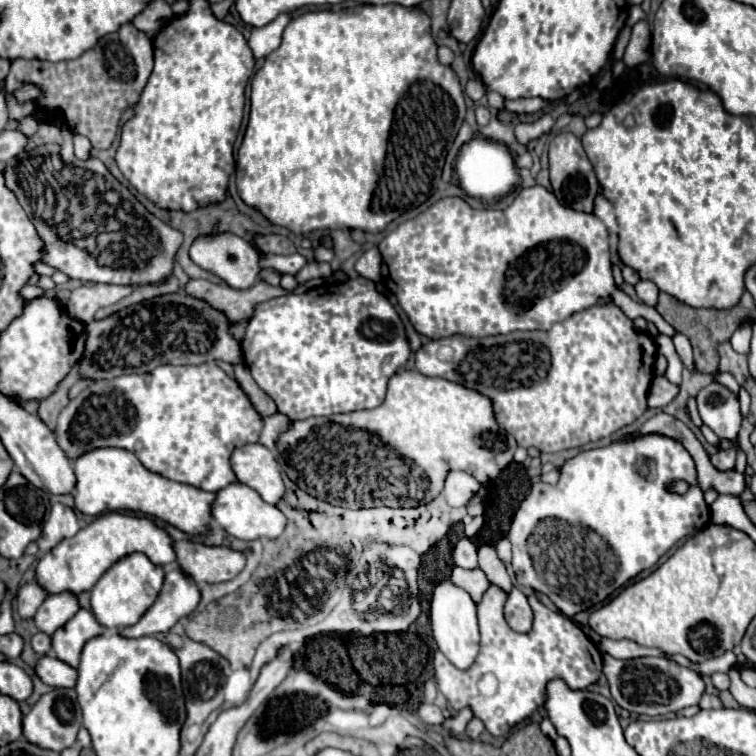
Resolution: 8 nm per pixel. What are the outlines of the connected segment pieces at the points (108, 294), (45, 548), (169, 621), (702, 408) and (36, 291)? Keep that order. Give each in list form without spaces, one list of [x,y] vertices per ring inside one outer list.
[[[105,284],[81,286],[71,292],[71,300],[67,302],[65,310],[73,320],[89,324],[99,308],[119,302],[133,290],[137,290],[137,286],[105,286]]]
[[[55,504],[51,508],[51,516],[41,532],[41,536],[37,538],[39,544],[39,552],[47,554],[53,546],[57,546],[61,540],[71,538],[73,534],[79,532],[79,518],[73,512],[73,508],[63,506],[63,504]]]
[[[177,564],[167,566],[165,582],[155,604],[143,614],[137,624],[121,630],[121,634],[129,638],[141,638],[153,636],[157,632],[169,632],[177,624],[177,620],[189,616],[197,608],[199,600],[199,586],[191,578],[185,578],[185,574],[177,570]]]
[[[709,384],[697,394],[697,408],[701,420],[719,436],[735,440],[741,428],[741,408],[739,398],[723,384]]]
[[[33,276],[33,278],[27,282],[27,286],[21,290],[21,294],[23,294],[25,300],[35,300],[35,298],[43,298],[43,296],[47,296],[47,292],[45,292],[43,288],[37,286],[37,276]]]

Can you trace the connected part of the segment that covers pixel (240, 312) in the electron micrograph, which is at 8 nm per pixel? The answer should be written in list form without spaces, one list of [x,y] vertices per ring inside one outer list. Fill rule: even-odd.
[[[189,280],[185,290],[187,290],[187,294],[203,298],[213,308],[225,312],[227,318],[231,320],[231,324],[251,318],[255,314],[257,304],[287,294],[287,290],[283,290],[279,286],[271,286],[261,280],[255,282],[247,290],[233,290],[225,284],[215,284],[209,280]]]

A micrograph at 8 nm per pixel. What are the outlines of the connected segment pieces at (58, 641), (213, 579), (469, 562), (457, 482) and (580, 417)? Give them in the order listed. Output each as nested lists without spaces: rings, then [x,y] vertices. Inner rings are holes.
[[[81,608],[65,626],[61,626],[61,630],[53,634],[53,652],[65,664],[77,668],[85,642],[99,634],[103,634],[103,626],[89,610]]]
[[[193,540],[175,542],[175,552],[183,572],[187,572],[195,582],[209,584],[233,580],[247,562],[245,552],[227,546],[207,546]]]
[[[467,536],[461,538],[455,544],[451,556],[453,556],[453,564],[455,566],[461,566],[461,568],[477,568],[477,546]]]
[[[451,470],[445,478],[445,486],[443,486],[441,494],[443,494],[443,498],[447,500],[449,506],[459,508],[459,506],[467,504],[467,500],[479,490],[479,486],[481,484],[471,474]]]
[[[605,302],[569,316],[549,330],[511,332],[507,336],[485,338],[457,334],[429,340],[415,354],[415,364],[425,376],[439,376],[487,396],[493,402],[497,424],[515,438],[517,446],[537,448],[539,452],[561,452],[611,436],[619,428],[635,422],[647,410],[655,354],[655,342],[647,334],[639,334],[633,320],[615,302]],[[439,346],[453,348],[453,362],[439,362]]]

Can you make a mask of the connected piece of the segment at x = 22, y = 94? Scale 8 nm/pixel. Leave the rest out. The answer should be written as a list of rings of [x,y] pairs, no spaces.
[[[23,82],[23,84],[13,92],[13,96],[17,98],[17,102],[31,102],[31,100],[43,98],[43,90],[41,90],[41,86],[37,86],[37,84]]]

